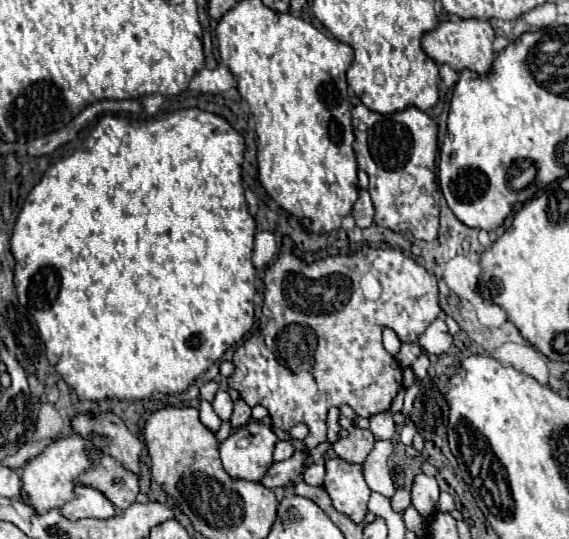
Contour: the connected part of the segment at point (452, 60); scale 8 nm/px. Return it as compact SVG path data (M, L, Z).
M448 19L422 35L422 49L438 65L446 63L456 73L460 73L462 69L470 69L482 75L492 67L494 59L492 41L494 41L494 29L486 19Z

